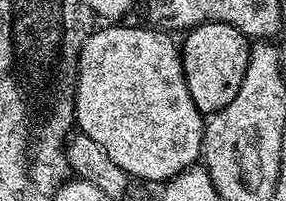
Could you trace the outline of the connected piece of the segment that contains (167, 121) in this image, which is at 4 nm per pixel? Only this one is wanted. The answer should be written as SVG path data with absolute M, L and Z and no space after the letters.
M106 25L106 27L101 31L101 29L95 29L90 32L90 36L84 41L82 46L82 51L78 54L78 74L74 81L74 122L76 124L77 130L81 134L92 137L92 141L96 141L96 145L100 145L104 149L104 153L108 153L108 157L112 157L112 161L116 161L116 165L120 165L120 169L126 171L127 176L133 177L134 175L138 179L151 179L152 182L161 184L163 181L169 181L174 178L174 176L179 175L182 171L189 171L191 167L195 166L199 162L200 156L202 154L202 133L204 130L204 116L201 111L196 109L196 105L192 101L192 97L188 93L188 85L184 81L184 69L182 68L182 56L180 54L180 47L177 42L173 43L171 36L167 32L161 29L151 29L149 26L141 25L142 27L122 27L126 25Z

